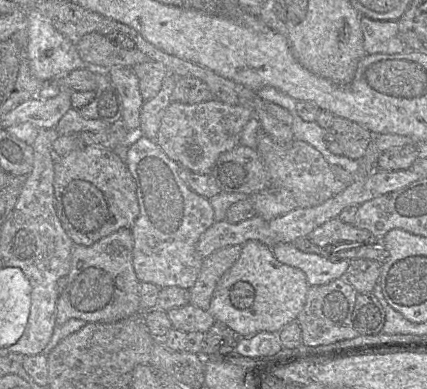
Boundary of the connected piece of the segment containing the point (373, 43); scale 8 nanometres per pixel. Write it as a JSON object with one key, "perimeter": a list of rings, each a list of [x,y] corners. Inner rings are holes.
{"perimeter":[[[360,16],[359,23],[366,54],[398,54],[407,50],[399,37],[397,21],[377,21]]]}

